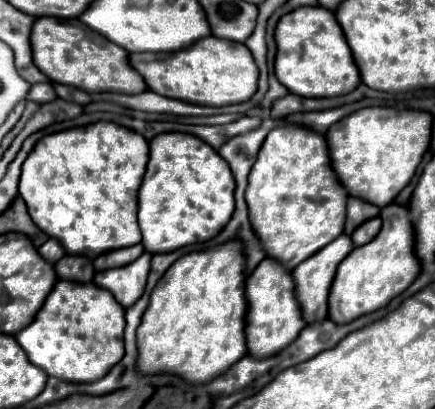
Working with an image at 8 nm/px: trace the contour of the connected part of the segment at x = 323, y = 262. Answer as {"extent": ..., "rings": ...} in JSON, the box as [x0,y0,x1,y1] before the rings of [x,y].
{"extent":[293,233,353,323],"rings":[[[347,233],[339,235],[335,241],[331,241],[329,245],[325,245],[323,249],[319,249],[319,253],[311,255],[307,261],[303,261],[303,265],[297,265],[293,269],[293,279],[295,279],[295,291],[297,291],[297,299],[301,303],[301,311],[303,311],[303,319],[307,323],[315,323],[315,321],[323,321],[327,317],[327,299],[329,299],[329,289],[335,277],[335,271],[339,267],[339,263],[353,251],[353,241]]]}

